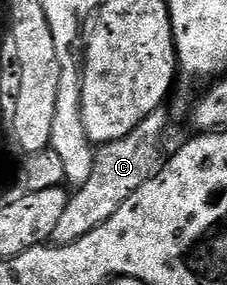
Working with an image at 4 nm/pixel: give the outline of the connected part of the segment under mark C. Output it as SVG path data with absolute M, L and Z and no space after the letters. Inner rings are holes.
M162 109L153 111L151 115L144 117L144 121L140 121L140 125L136 125L136 129L132 129L132 133L128 133L128 137L103 143L97 148L92 177L88 177L88 181L84 181L84 185L77 188L73 192L74 195L71 194L66 200L64 217L60 217L54 230L55 244L80 241L80 237L92 233L92 229L108 221L108 217L112 217L112 213L116 213L116 209L120 209L120 205L124 205L124 201L128 201L128 197L132 197L132 193L136 193L140 185L144 185L152 176L158 174L158 169L164 162L164 154L162 155L161 151L162 134L166 131L164 112Z

